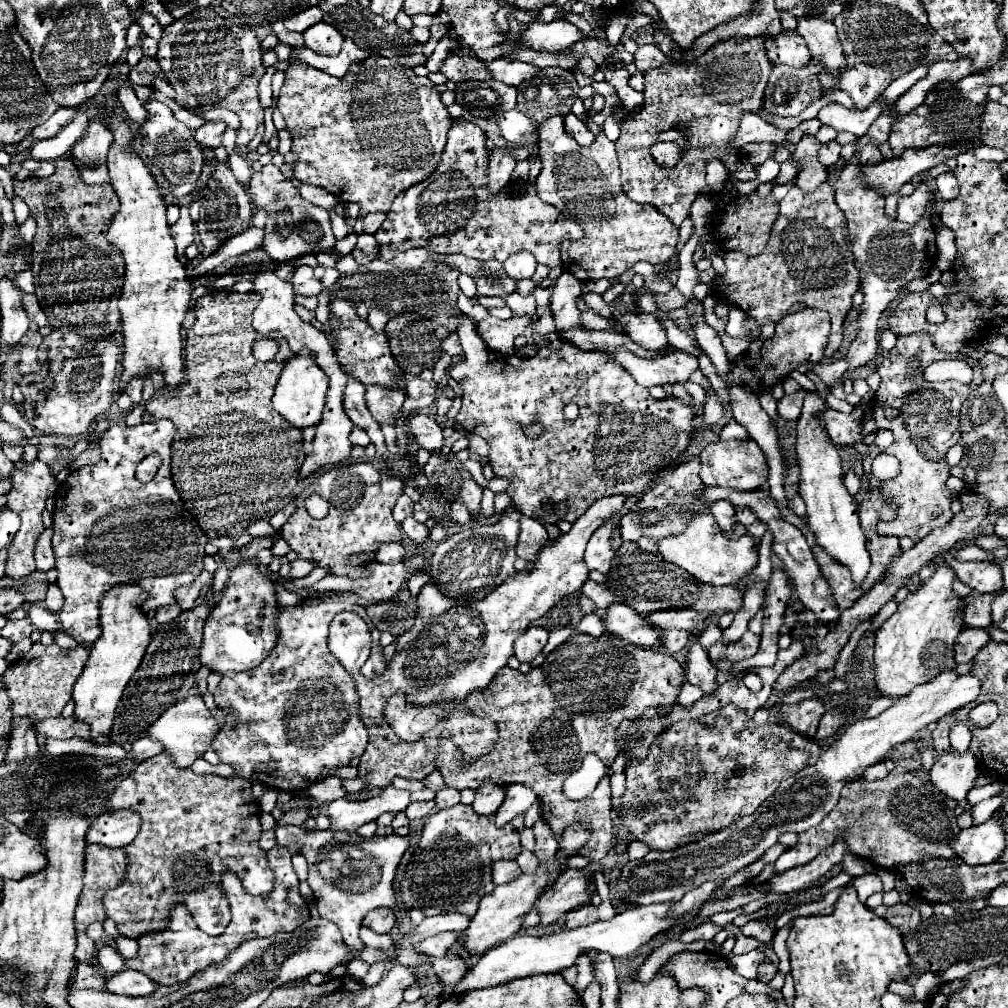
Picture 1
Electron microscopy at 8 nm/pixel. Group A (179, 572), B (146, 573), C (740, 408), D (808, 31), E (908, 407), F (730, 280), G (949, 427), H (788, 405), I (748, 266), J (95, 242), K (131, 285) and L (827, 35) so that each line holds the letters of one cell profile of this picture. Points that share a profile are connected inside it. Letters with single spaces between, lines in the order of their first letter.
A B
C
D L
E G
F I
H
J
K

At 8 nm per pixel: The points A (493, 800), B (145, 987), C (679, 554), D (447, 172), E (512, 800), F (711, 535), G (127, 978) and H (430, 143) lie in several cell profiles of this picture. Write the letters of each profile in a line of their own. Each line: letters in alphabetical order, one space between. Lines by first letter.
A
B G
C F
D
E
H

